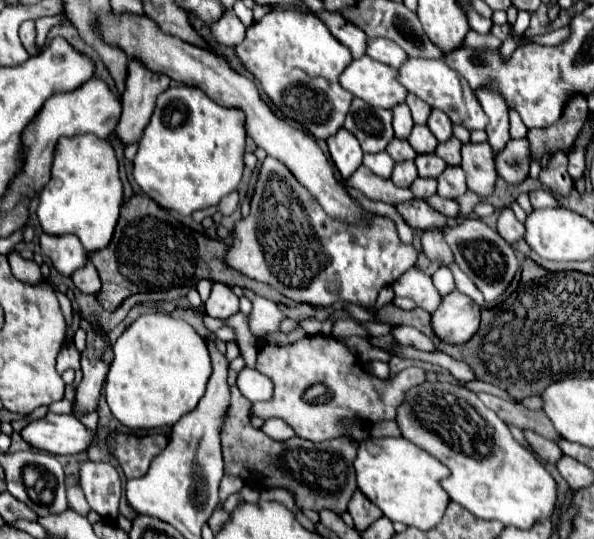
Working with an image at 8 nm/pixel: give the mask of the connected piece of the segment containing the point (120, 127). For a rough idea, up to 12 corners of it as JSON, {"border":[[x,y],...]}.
{"border":[[129,62],[115,136],[141,138],[171,80]]}

